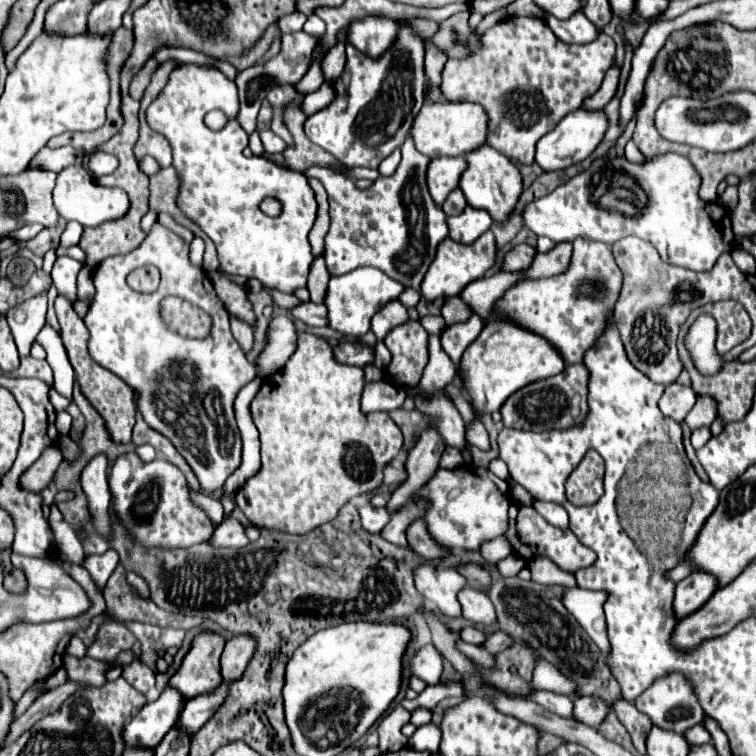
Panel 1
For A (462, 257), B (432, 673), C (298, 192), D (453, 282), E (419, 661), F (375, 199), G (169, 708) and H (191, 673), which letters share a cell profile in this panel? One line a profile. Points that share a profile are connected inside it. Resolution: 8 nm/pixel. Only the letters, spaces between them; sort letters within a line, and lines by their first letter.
A D
B E
C
F
G
H

